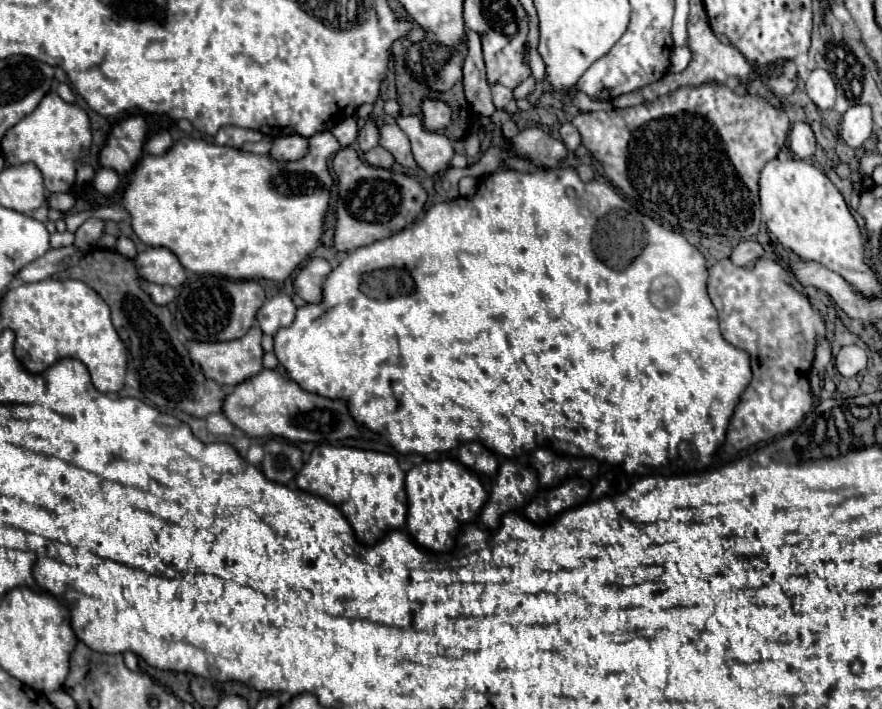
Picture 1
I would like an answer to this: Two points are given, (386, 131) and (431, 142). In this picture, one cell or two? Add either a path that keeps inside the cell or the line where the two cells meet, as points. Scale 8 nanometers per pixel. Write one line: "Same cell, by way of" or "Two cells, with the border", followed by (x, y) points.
Two cells, with the border (393, 122), (400, 126), (400, 129), (404, 131), (404, 133), (406, 133), (408, 139), (410, 140), (411, 150), (416, 162), (416, 169)

